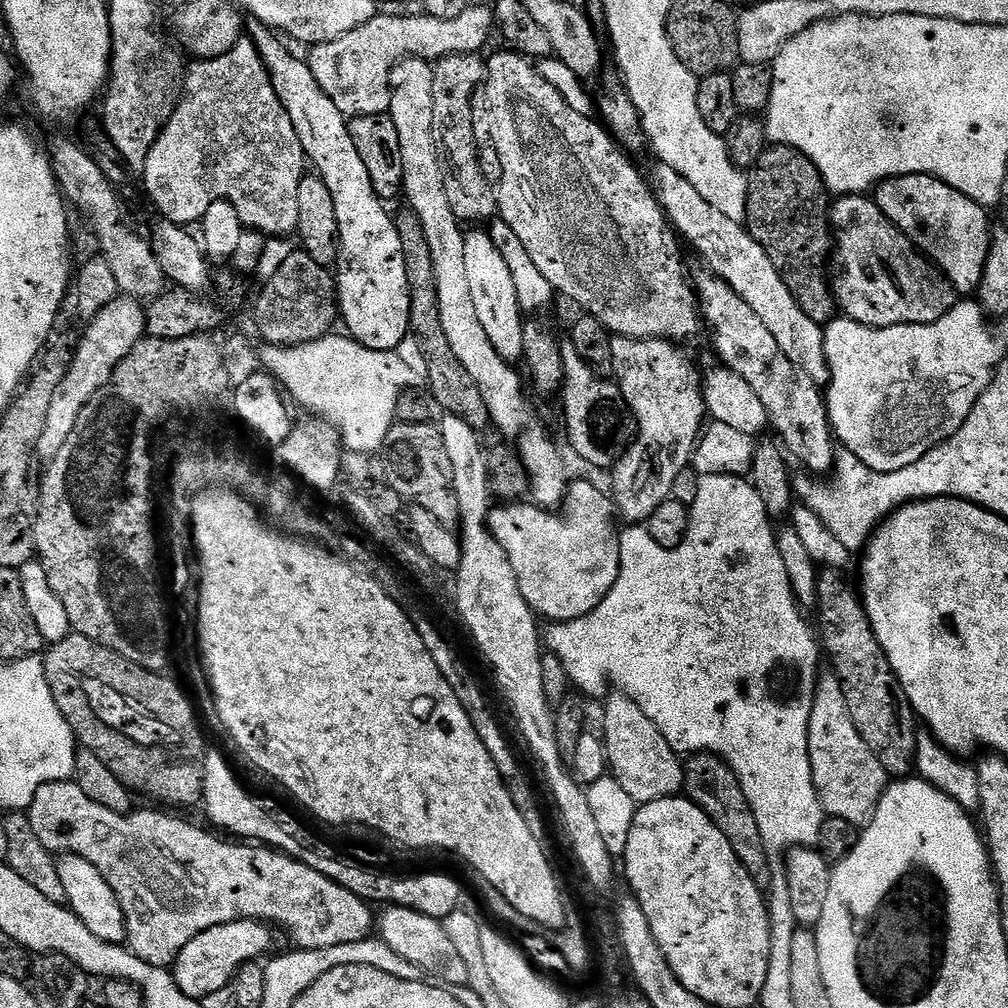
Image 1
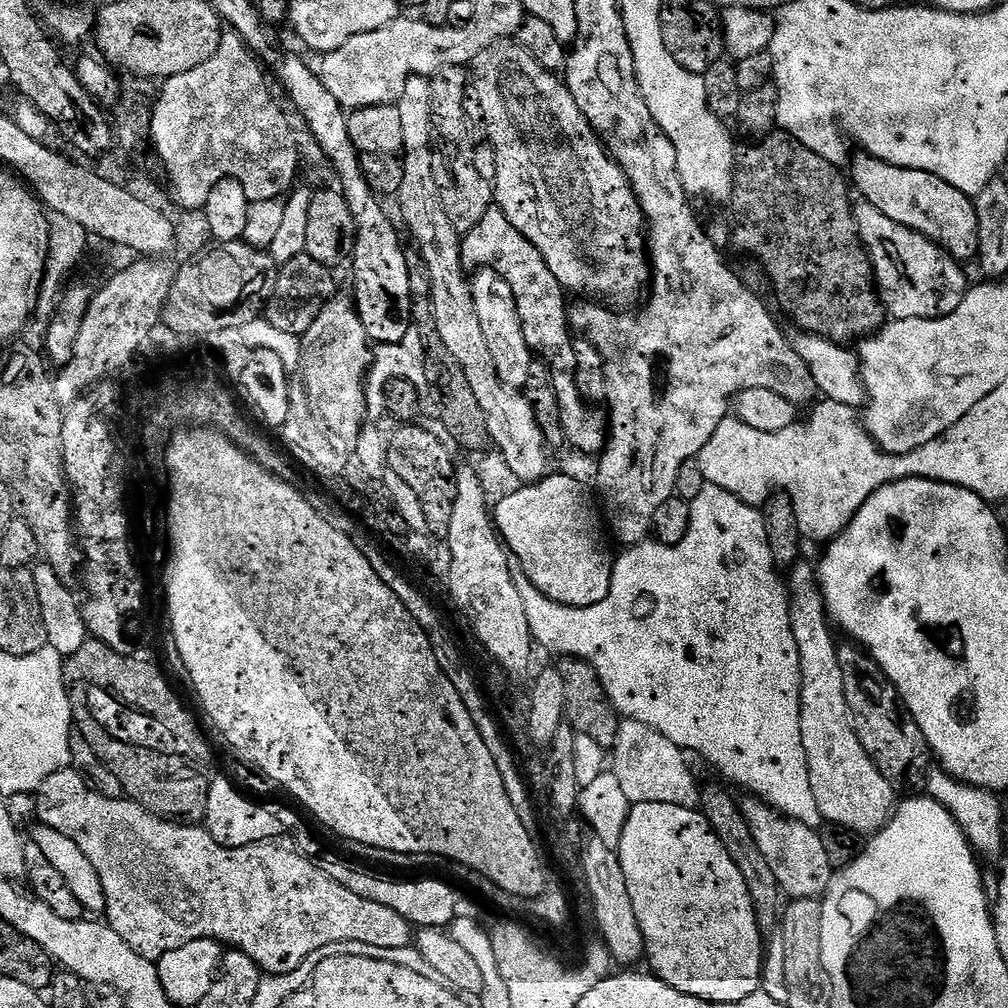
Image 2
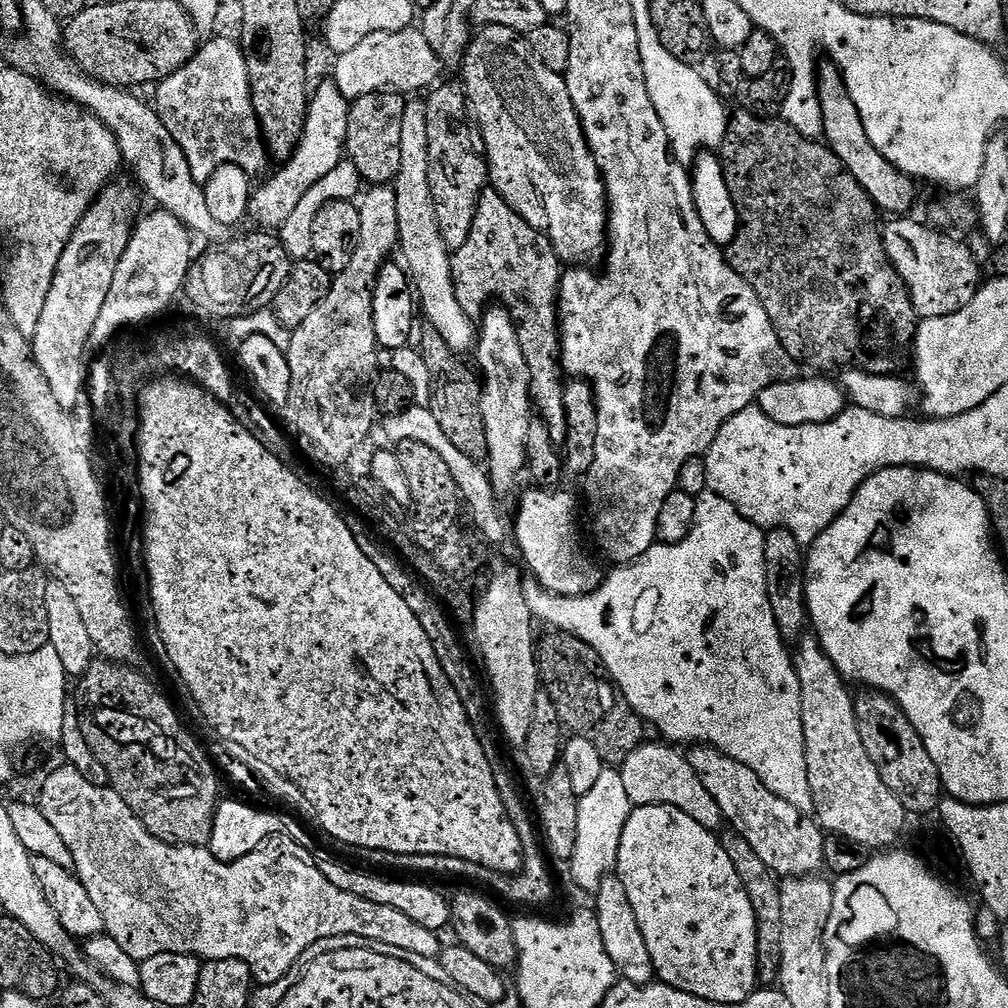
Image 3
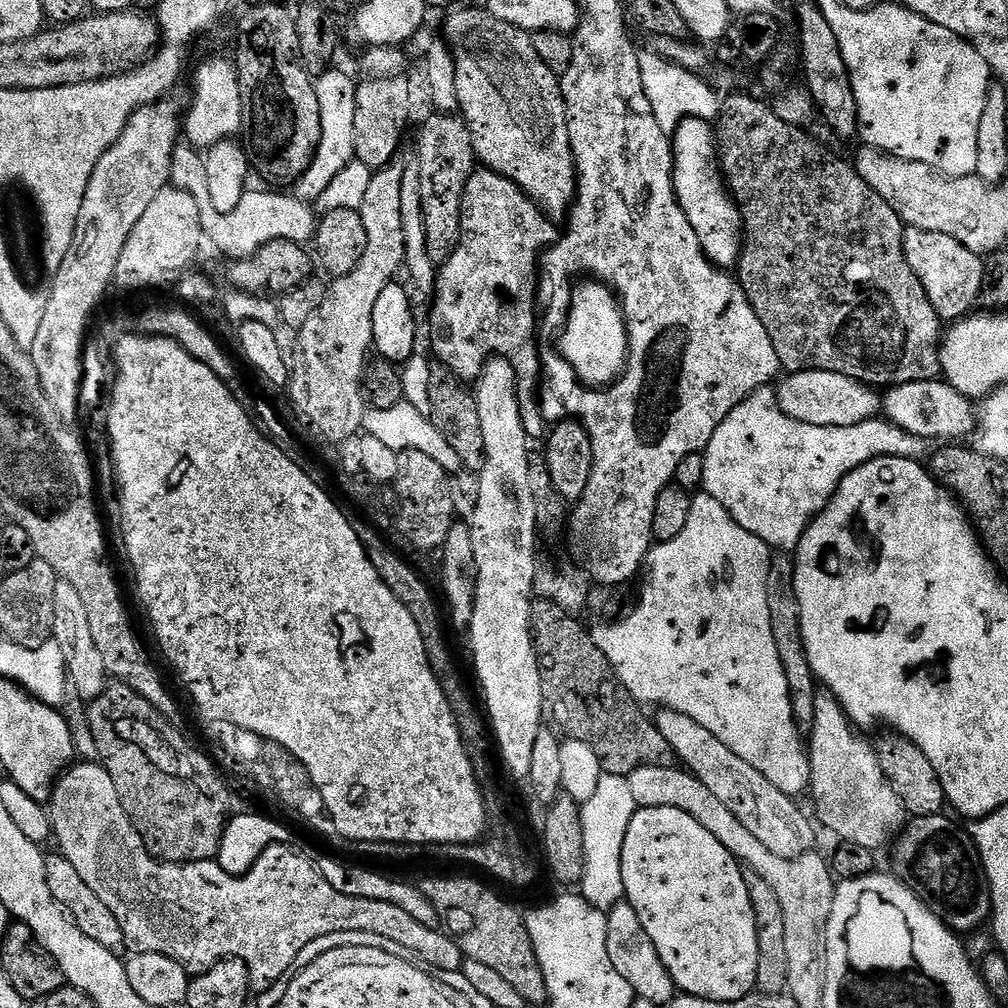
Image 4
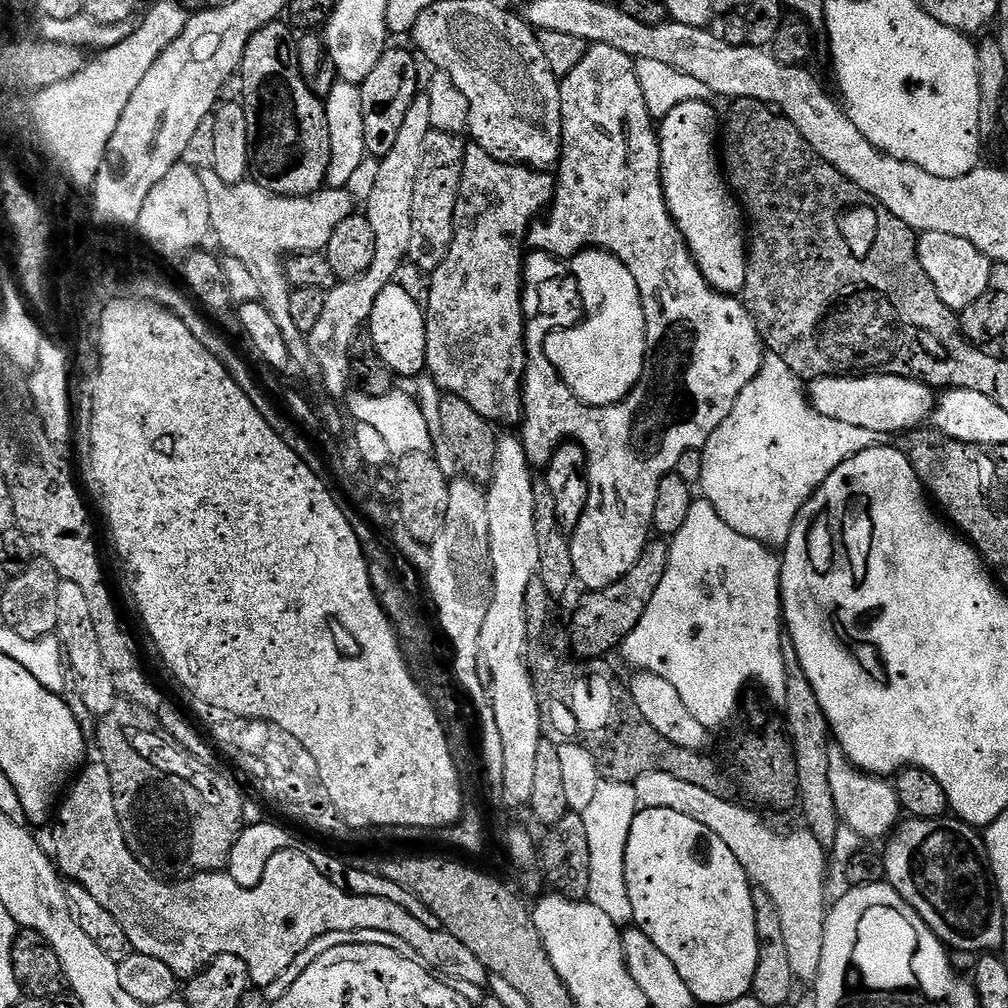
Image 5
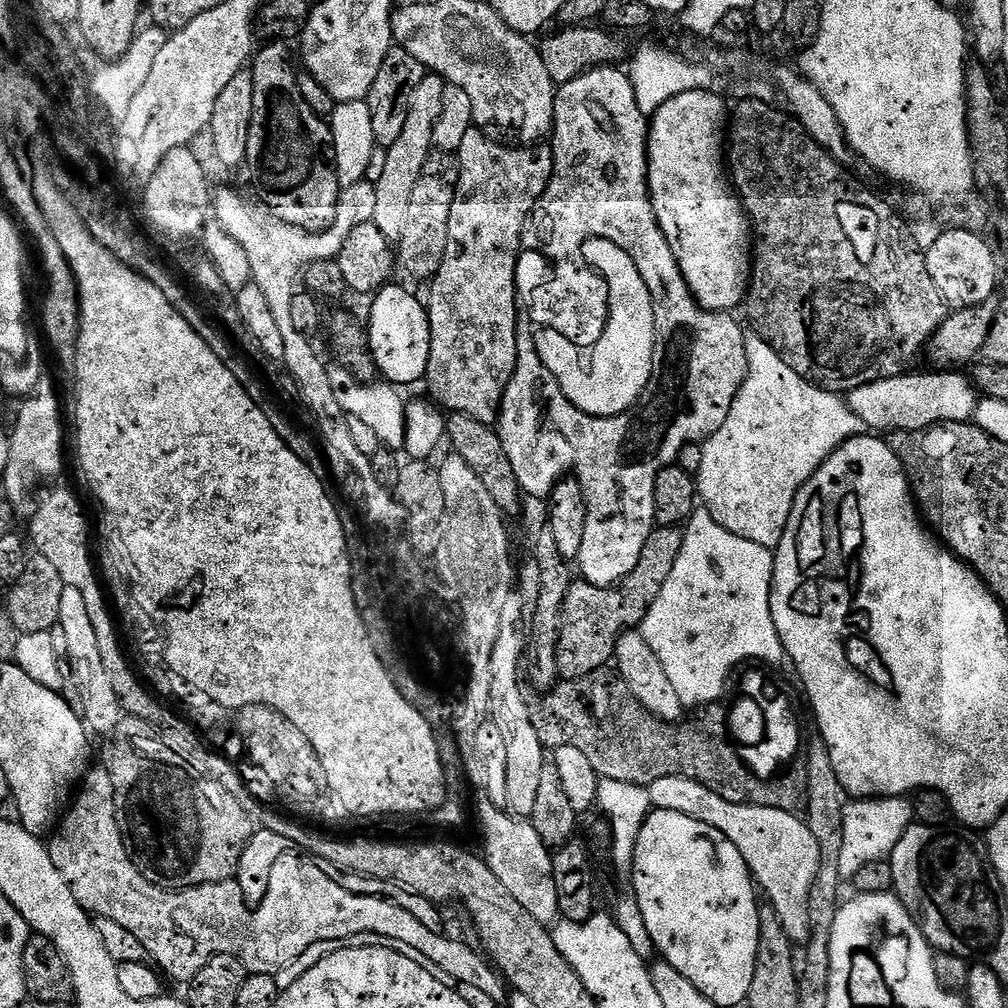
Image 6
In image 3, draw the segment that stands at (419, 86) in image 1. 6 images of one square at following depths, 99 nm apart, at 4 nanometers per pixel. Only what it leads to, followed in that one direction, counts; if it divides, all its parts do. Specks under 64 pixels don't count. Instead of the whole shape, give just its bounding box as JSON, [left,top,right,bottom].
[394,98,478,354]

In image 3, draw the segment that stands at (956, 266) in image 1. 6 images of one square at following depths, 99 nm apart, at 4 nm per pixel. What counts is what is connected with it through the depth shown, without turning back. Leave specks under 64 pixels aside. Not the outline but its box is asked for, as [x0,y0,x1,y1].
[816,58,917,214]

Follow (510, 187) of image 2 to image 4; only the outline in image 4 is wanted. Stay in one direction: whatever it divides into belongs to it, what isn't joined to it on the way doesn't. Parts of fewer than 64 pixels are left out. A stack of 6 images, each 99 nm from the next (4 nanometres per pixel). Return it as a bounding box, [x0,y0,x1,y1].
[444,7,578,217]

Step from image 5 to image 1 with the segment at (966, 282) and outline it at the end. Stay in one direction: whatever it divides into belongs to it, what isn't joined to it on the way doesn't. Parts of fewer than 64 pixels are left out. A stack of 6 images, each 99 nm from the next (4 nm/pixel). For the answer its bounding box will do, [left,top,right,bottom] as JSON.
[830,194,958,328]

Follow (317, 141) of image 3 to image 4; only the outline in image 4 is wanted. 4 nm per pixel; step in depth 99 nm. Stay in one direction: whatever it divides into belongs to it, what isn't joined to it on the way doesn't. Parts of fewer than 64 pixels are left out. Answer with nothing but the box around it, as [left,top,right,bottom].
[294,70,356,202]

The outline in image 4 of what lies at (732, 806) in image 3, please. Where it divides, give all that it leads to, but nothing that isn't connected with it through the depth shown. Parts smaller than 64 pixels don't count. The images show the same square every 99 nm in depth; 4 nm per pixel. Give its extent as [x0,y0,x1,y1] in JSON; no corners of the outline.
[654,709,816,860]

